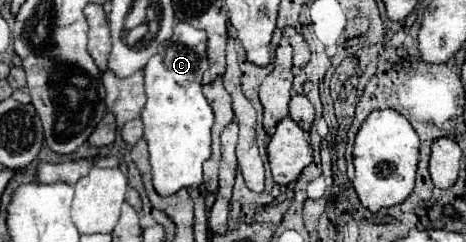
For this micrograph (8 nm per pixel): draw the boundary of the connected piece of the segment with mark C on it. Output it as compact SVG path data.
M178 22L174 26L172 38L168 42L162 42L158 46L158 52L144 66L144 86L146 86L148 102L142 108L142 122L144 122L144 136L148 140L152 180L154 180L154 188L160 196L170 196L170 194L178 192L180 188L200 186L202 184L202 164L212 156L210 128L214 124L214 112L202 94L202 82L200 82L202 72L208 68L206 46L208 46L206 32L194 28L186 22Z

